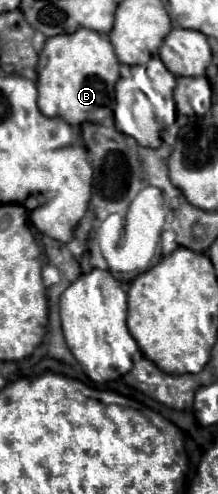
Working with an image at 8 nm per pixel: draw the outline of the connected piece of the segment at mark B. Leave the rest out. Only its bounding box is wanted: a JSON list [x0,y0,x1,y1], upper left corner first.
[36,27,120,125]

